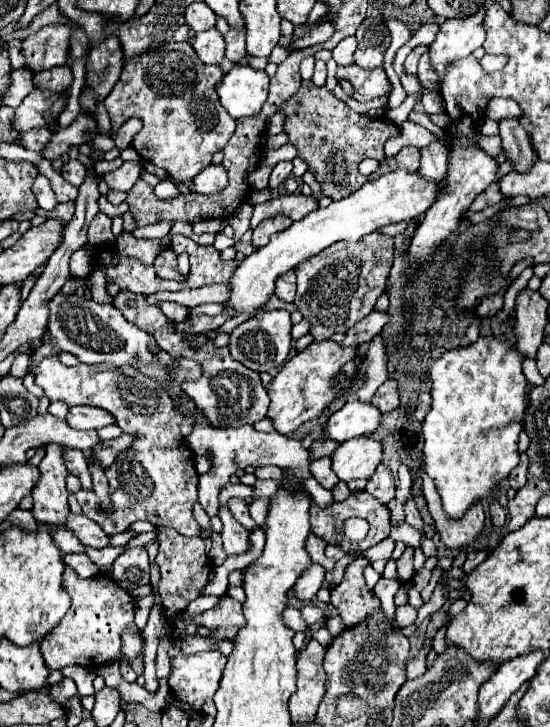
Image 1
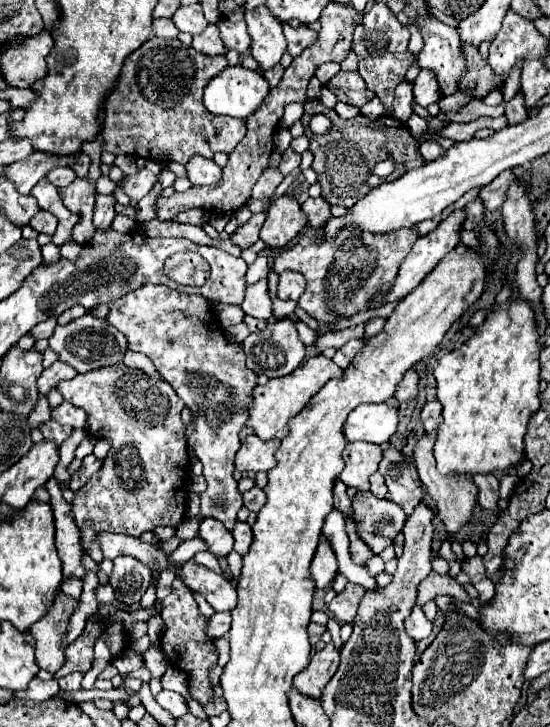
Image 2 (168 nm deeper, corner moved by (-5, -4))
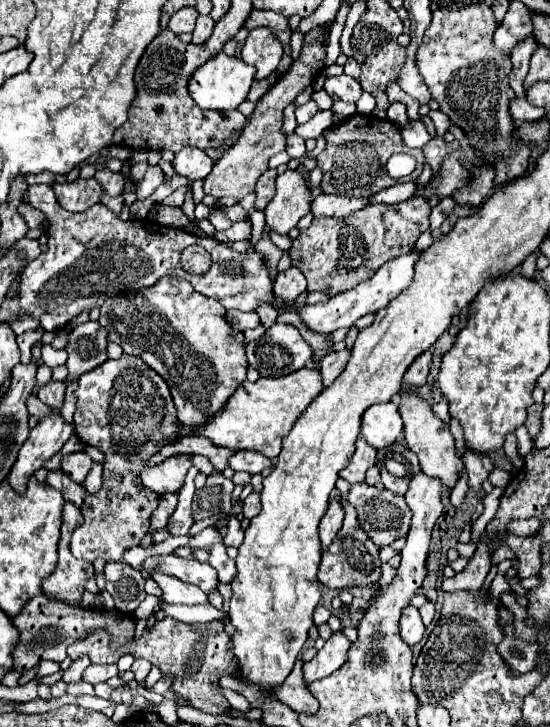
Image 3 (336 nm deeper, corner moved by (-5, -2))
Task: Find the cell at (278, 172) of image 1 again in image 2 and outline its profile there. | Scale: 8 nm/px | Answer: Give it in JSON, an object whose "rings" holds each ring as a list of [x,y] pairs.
{"rings":[[[288,148],[284,154],[282,154],[282,162],[280,162],[280,172],[286,176],[286,174],[290,174],[292,170],[296,170],[298,166],[300,166],[300,160],[302,160],[302,156],[298,154],[298,152],[294,152],[292,148]]]}

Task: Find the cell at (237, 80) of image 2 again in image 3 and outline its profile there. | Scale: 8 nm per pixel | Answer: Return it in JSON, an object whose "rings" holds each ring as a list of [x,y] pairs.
{"rings":[[[220,52],[220,56],[214,56],[212,60],[208,60],[204,66],[200,66],[194,76],[190,78],[188,90],[190,96],[194,98],[194,102],[202,108],[202,110],[236,110],[242,102],[248,100],[248,92],[250,86],[254,82],[256,70],[242,62],[240,58],[230,58],[224,52]]]}

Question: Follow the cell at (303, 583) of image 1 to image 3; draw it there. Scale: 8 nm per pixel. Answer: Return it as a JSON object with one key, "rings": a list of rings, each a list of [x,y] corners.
{"rings":[[[336,498],[330,500],[330,508],[326,512],[326,516],[320,522],[320,542],[322,542],[322,552],[328,552],[328,544],[332,544],[332,540],[336,538],[338,530],[342,528],[342,518],[344,518],[344,510],[338,504]]]}

